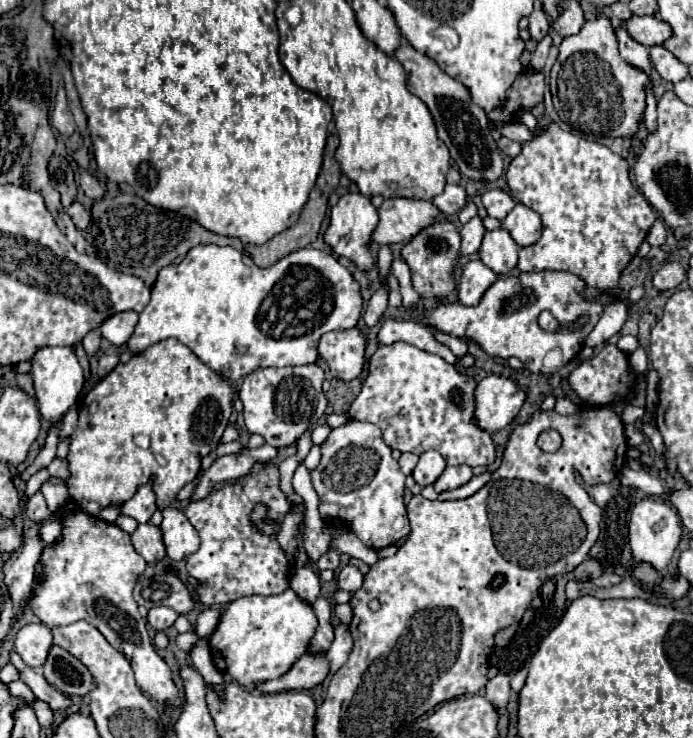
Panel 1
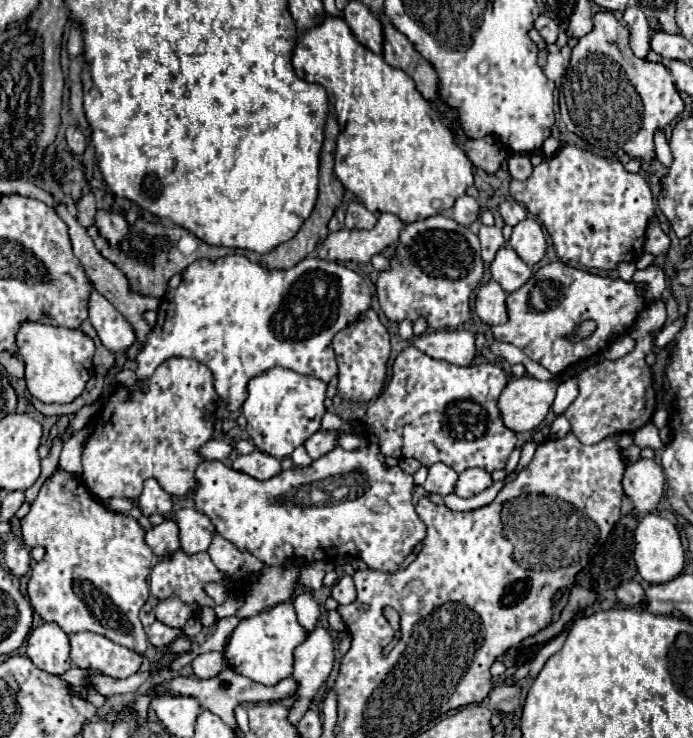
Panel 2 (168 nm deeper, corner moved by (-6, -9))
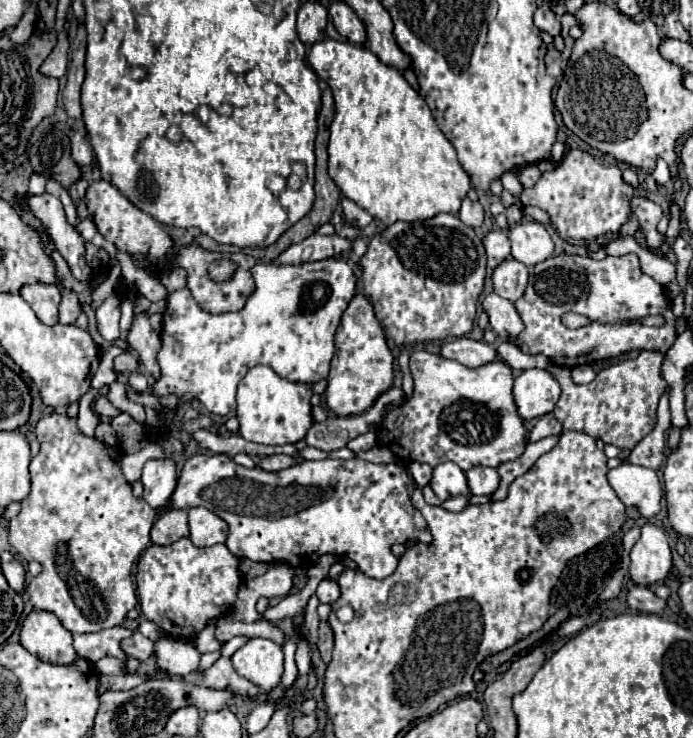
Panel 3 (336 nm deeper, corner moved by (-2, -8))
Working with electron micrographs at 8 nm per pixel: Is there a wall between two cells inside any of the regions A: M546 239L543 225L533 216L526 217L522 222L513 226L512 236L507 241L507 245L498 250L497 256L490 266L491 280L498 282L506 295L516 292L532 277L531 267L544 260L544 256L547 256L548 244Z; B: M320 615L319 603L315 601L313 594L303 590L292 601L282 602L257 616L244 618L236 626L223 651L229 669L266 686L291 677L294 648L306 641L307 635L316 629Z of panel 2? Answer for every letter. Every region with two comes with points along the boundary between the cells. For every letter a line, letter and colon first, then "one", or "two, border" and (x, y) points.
A: two, border (507, 245), (519, 255), (531, 266)
B: two, border (292, 601), (297, 623), (307, 634)

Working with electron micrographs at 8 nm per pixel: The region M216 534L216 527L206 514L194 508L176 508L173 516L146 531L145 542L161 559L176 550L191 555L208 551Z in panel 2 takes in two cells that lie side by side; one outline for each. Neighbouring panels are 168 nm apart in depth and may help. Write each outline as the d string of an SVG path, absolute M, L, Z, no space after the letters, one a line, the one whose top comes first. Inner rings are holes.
M176 508L173 516L180 528L181 550L191 555L208 551L217 534L210 517L194 508Z
M169 516L158 526L146 531L145 542L150 546L154 555L161 559L170 556L170 553L176 552L176 550L181 550L179 532L180 528L175 522L174 516Z

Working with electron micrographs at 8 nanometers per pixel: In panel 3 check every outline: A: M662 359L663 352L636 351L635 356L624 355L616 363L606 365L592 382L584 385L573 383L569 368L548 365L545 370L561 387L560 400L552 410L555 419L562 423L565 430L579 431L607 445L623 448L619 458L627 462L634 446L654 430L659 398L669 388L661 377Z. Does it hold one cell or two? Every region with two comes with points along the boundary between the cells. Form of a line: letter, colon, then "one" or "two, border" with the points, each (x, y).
A: one

